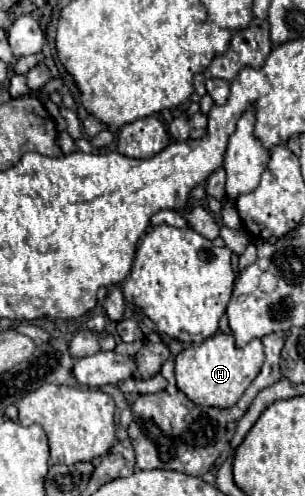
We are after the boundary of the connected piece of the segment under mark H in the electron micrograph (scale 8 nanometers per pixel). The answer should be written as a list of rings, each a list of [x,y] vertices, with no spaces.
[[[216,333],[202,341],[200,345],[186,347],[182,353],[178,353],[174,359],[174,371],[178,389],[196,405],[228,409],[236,405],[240,395],[258,375],[262,363],[264,363],[264,345],[260,339],[250,341],[246,347],[236,347],[232,333]]]

